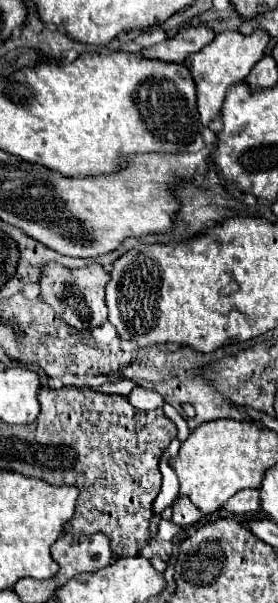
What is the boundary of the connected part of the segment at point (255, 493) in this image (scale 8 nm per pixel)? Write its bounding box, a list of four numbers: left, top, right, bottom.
[225,489,261,517]

